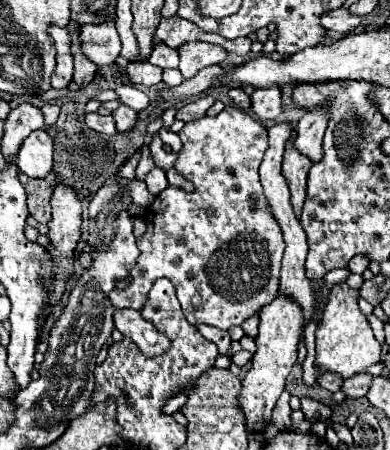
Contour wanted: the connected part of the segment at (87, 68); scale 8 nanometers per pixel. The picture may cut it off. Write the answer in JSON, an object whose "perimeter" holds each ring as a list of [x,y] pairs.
{"perimeter":[[[69,22],[69,28],[71,28],[71,38],[73,38],[73,58],[75,58],[75,74],[73,74],[73,82],[79,86],[79,88],[85,88],[91,80],[93,80],[93,74],[95,74],[95,64],[91,60],[87,60],[83,56],[83,52],[79,50],[79,26],[75,22]]]}

